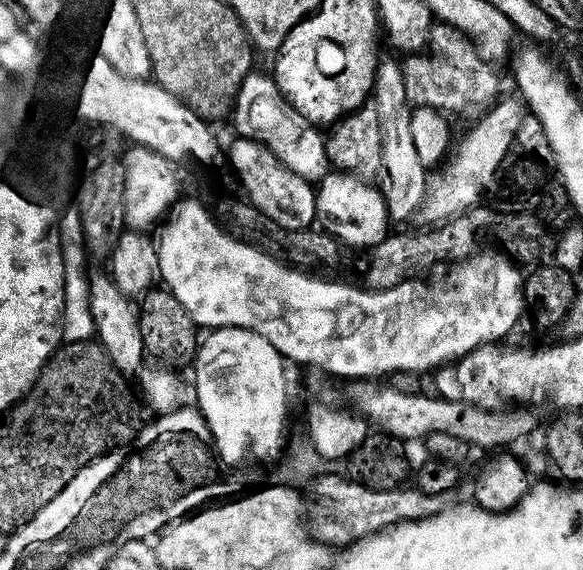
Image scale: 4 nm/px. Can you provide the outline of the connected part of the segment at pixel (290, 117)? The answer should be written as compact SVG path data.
M248 75L239 92L240 98L249 99L237 107L238 113L241 114L237 123L245 130L242 132L248 133L259 143L268 144L271 141L273 152L287 165L287 169L291 169L299 177L310 181L324 180L331 171L331 164L325 152L326 136L320 135L316 126L306 123L296 109L282 101L281 90L270 76L268 79L265 75L256 75Z

